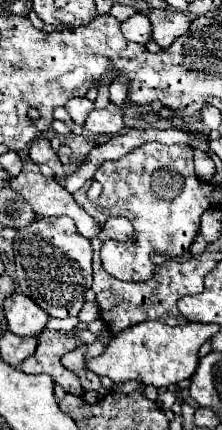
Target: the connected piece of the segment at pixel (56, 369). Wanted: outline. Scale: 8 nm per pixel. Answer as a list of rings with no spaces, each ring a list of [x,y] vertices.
[[[44,329],[38,335],[36,353],[20,365],[20,371],[32,373],[32,375],[34,373],[48,373],[54,379],[54,383],[64,387],[66,393],[82,397],[84,389],[80,387],[80,379],[72,371],[62,367],[62,363],[60,363],[64,353],[74,351],[80,345],[82,345],[82,339],[80,339],[78,329],[74,329],[74,331],[48,331],[48,329]]]

